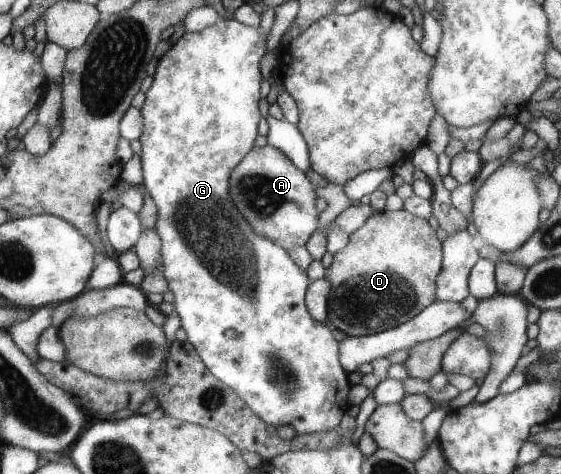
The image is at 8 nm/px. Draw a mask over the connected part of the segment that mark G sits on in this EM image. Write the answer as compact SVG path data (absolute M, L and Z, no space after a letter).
M219 18L212 26L203 28L201 31L186 31L170 49L159 58L158 66L153 75L153 82L145 93L145 102L141 108L144 119L144 128L140 135L141 163L143 166L143 184L153 198L158 214L156 224L157 235L161 238L162 256L157 269L166 277L169 290L174 293L174 306L181 320L181 327L188 336L188 341L197 347L198 354L205 361L212 373L223 383L247 402L260 418L268 424L280 428L281 426L292 427L298 435L311 435L332 430L341 423L348 408L350 382L345 367L342 366L341 352L338 352L338 342L332 336L330 323L318 322L311 314L305 294L312 284L306 271L294 262L289 252L273 240L260 236L254 226L248 222L244 214L240 212L237 204L233 201L230 192L229 178L232 170L244 160L249 150L256 146L256 138L259 134L257 126L261 122L258 100L260 100L260 60L267 52L268 36L259 25L245 25L234 18Z

